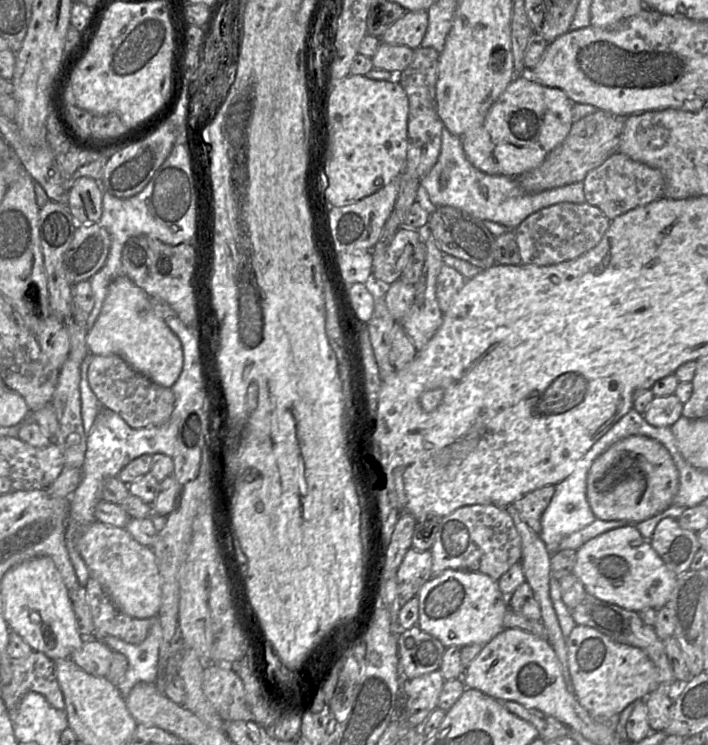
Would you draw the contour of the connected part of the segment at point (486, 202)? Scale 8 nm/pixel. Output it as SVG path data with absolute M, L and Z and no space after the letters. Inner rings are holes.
M443 127L441 149L437 162L421 179L428 194L433 211L440 206L452 206L480 219L496 238L507 230L515 230L529 215L561 202L581 204L585 202L583 182L576 182L538 193L526 193L516 177L489 175L474 167L466 157L461 137ZM439 177L446 177L446 185L440 185Z

